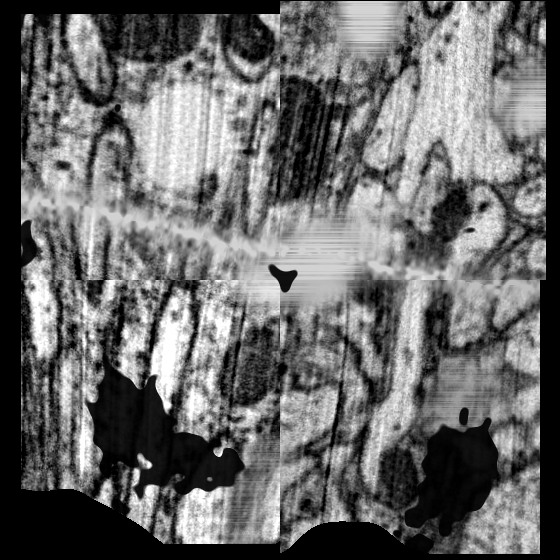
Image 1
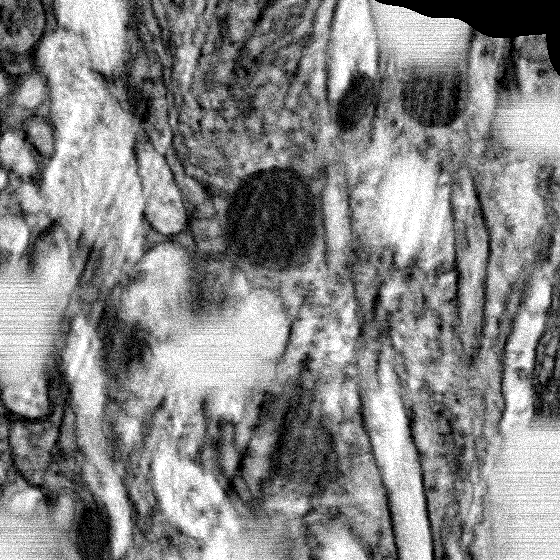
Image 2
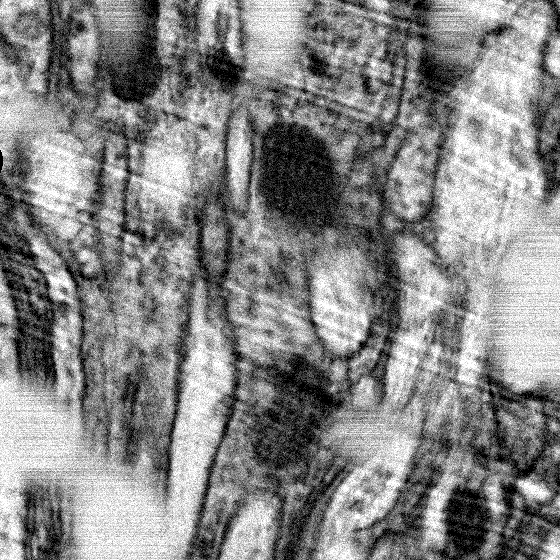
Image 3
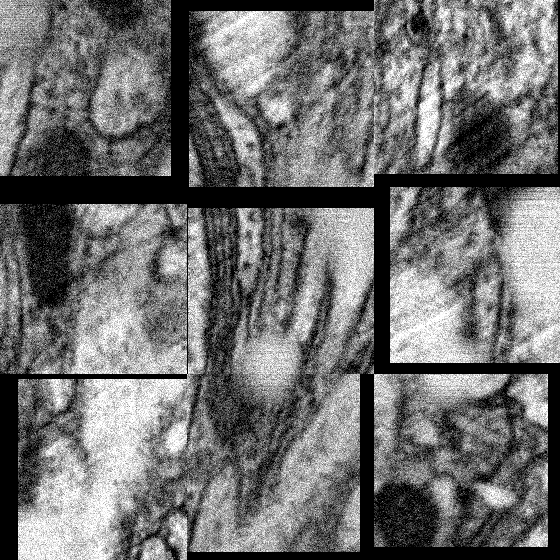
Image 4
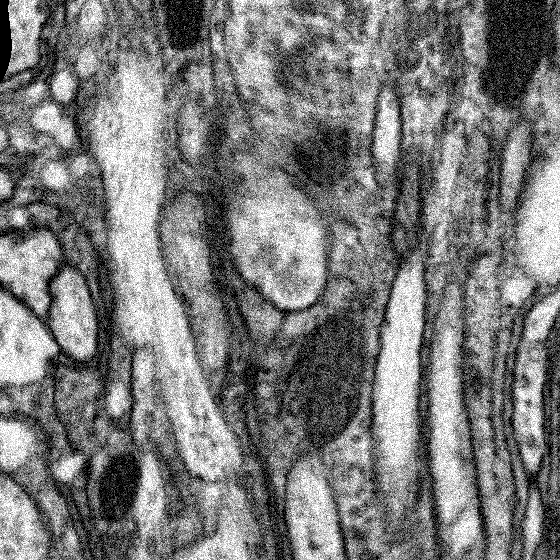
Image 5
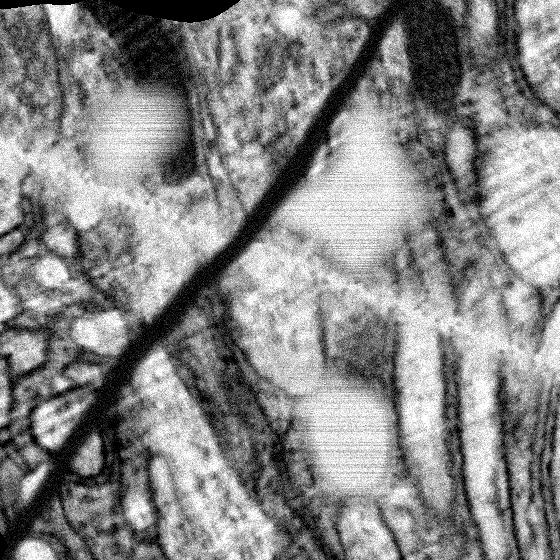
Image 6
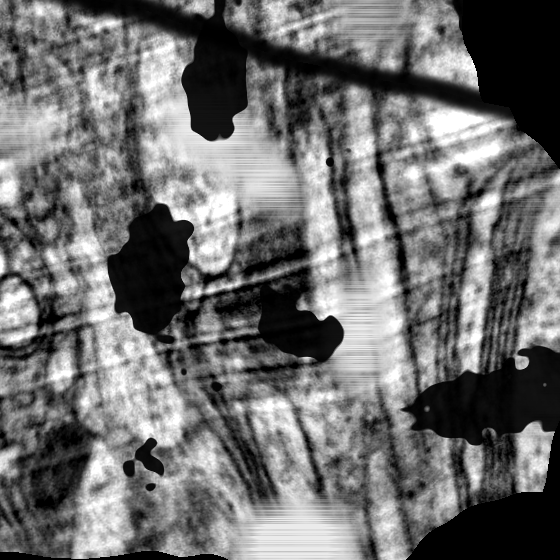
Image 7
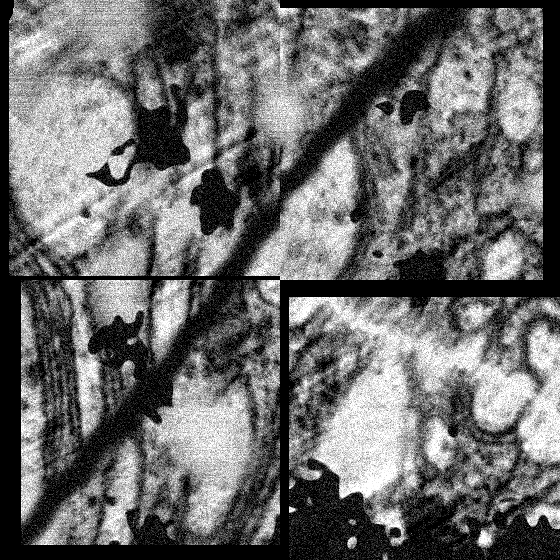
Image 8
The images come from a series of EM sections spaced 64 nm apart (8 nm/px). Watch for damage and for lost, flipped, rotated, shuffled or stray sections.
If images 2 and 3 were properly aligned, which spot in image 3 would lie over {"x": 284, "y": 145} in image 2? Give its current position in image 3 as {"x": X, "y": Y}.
{"x": 284, "y": 101}

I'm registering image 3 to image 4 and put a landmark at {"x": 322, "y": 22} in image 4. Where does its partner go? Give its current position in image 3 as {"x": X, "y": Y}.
{"x": 121, "y": 195}

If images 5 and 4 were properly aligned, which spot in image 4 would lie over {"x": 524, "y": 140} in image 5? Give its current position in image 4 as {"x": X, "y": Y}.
{"x": 483, "y": 264}

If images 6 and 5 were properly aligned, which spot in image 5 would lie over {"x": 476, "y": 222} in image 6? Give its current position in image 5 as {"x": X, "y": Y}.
{"x": 504, "y": 224}

